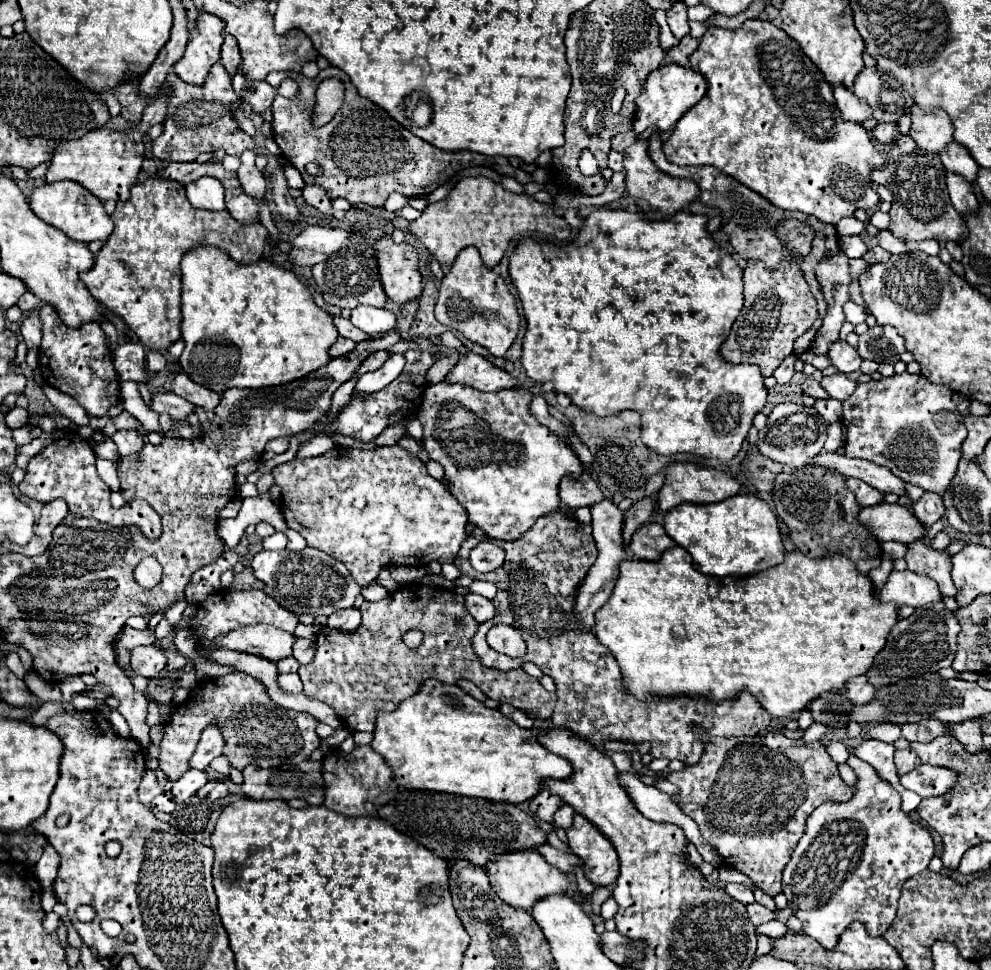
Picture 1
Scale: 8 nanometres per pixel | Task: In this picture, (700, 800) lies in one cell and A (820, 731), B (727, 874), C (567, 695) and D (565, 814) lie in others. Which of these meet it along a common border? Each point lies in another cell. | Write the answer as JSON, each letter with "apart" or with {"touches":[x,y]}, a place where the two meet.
{"A":{"touches":[809,742]},"B":{"touches":[741,873]},"C":{"touches":[735,735]},"D":"apart"}

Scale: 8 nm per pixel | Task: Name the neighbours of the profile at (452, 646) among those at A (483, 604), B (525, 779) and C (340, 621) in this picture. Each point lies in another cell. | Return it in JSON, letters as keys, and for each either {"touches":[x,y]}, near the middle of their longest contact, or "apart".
{"A":{"touches":[468,611]},"B":{"touches":[409,696]},"C":{"touches":[348,630]}}

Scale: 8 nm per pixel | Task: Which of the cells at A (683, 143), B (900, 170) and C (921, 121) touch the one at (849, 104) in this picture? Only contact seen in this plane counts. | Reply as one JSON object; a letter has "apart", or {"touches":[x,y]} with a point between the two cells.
{"A":{"touches":[839,110]},"B":"apart","C":"apart"}

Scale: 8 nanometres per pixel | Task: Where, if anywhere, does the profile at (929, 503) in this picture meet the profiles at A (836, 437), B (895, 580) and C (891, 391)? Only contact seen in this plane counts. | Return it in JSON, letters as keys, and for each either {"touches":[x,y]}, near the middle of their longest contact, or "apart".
{"A":"apart","B":"apart","C":{"touches":[934,492]}}

